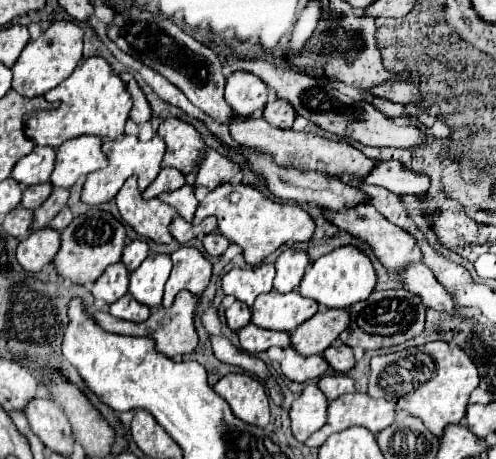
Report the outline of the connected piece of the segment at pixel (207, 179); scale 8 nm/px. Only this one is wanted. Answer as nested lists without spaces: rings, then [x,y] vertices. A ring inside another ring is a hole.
[[[209,150],[207,156],[201,160],[199,168],[197,168],[197,176],[195,176],[195,188],[199,186],[205,186],[209,190],[221,186],[221,184],[227,184],[227,182],[233,182],[231,178],[235,174],[241,172],[241,166],[225,156],[221,156],[219,152],[215,150]]]

